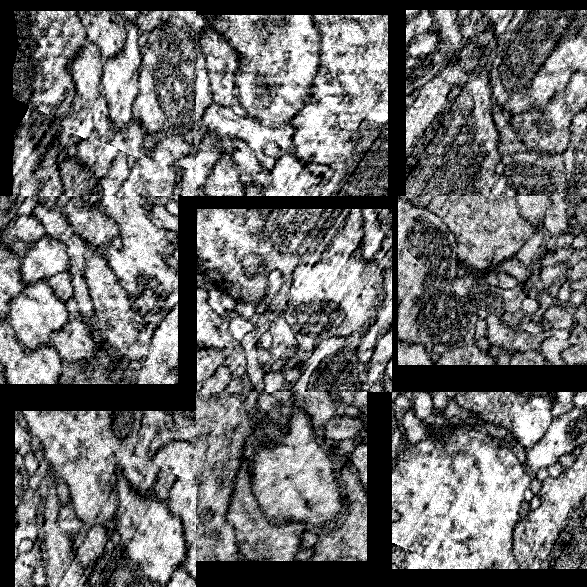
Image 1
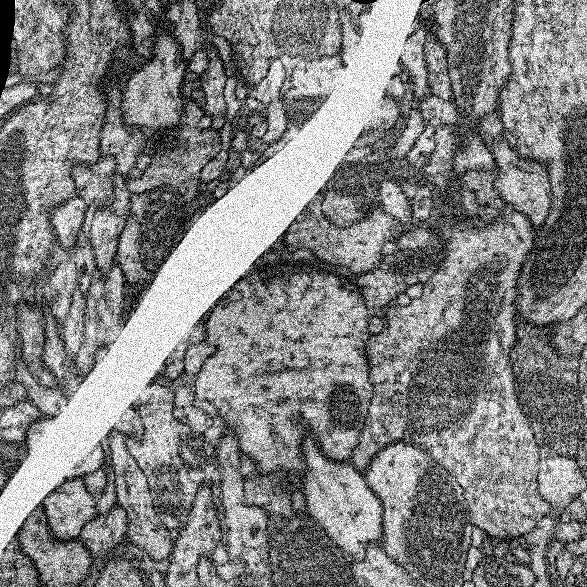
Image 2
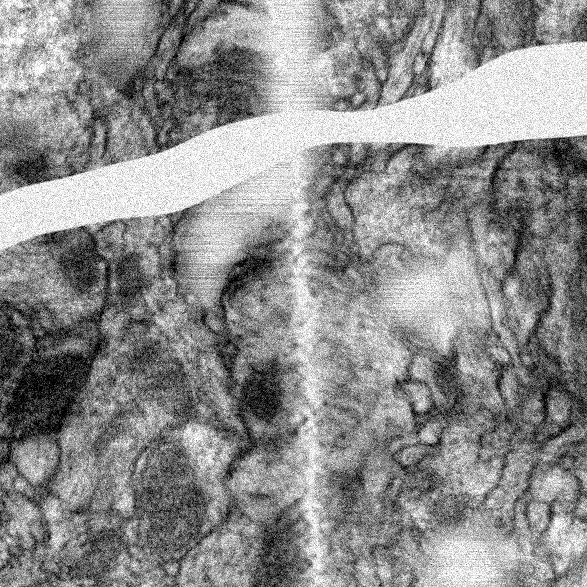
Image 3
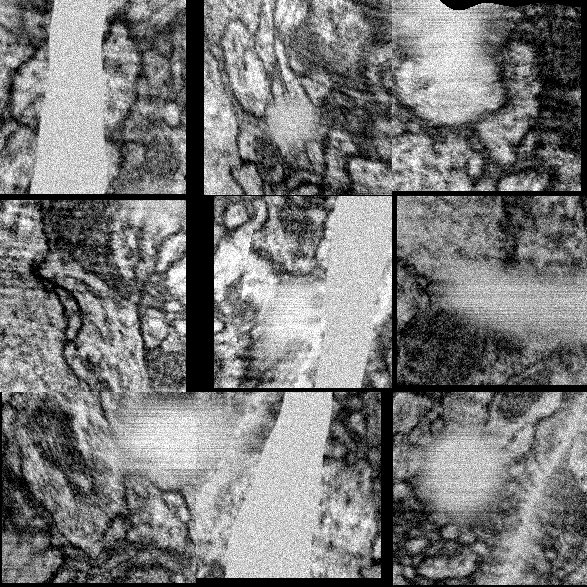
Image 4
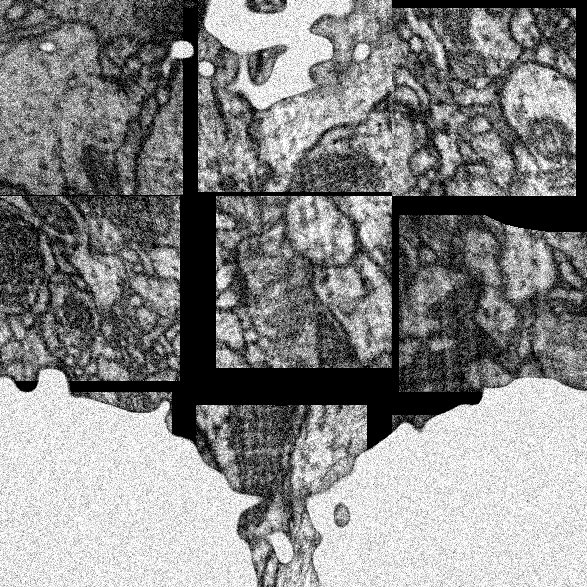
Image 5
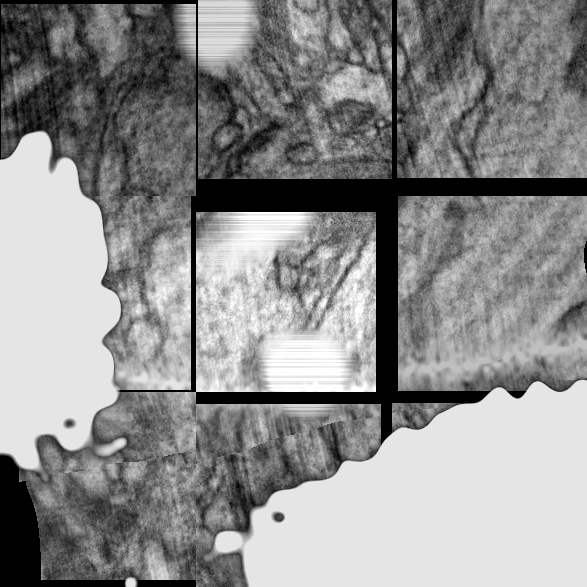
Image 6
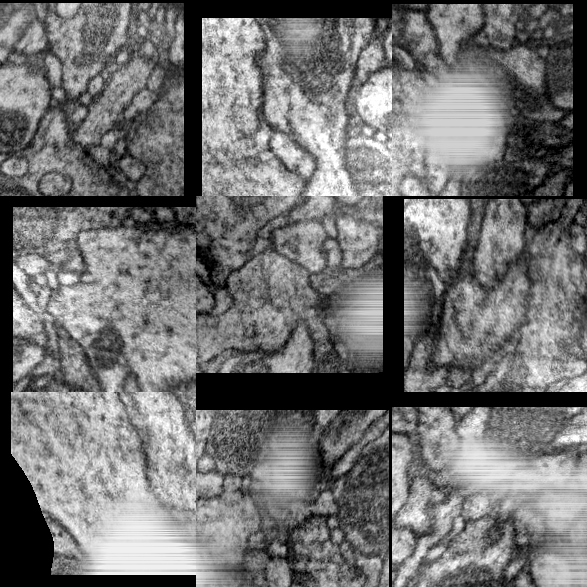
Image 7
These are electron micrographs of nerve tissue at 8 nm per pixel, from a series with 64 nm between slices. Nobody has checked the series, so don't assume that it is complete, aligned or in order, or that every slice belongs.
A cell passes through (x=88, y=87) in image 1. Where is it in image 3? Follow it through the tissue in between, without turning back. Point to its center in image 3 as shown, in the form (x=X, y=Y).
(x=523, y=309)

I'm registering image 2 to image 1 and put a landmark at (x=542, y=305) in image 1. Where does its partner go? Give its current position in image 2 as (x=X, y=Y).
(x=559, y=586)

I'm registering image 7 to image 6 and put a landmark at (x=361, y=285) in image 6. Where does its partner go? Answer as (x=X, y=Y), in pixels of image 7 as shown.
(x=188, y=473)

